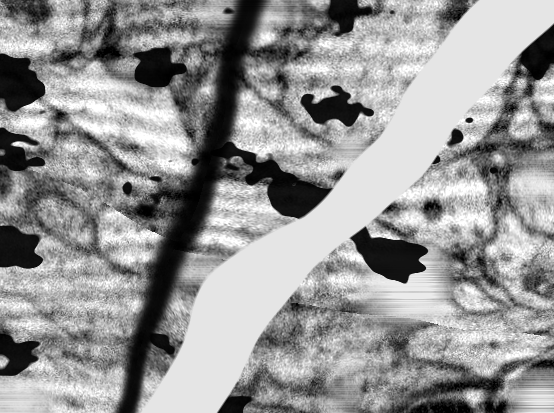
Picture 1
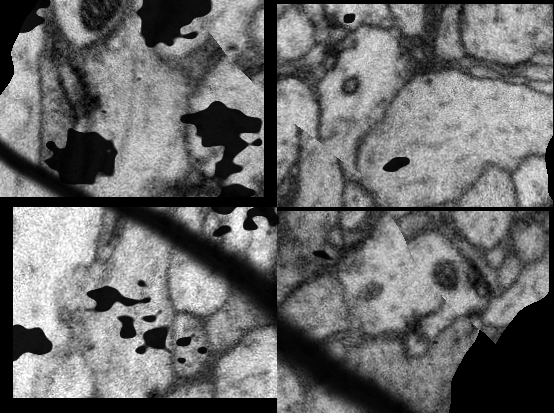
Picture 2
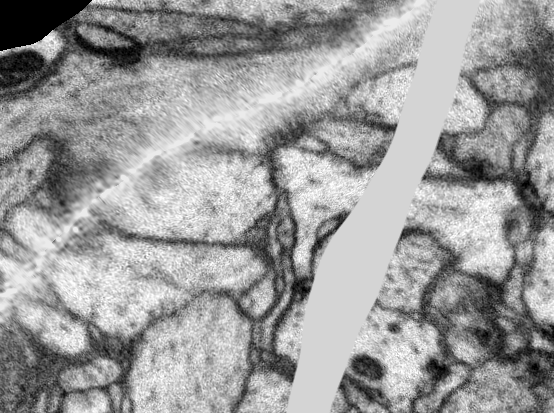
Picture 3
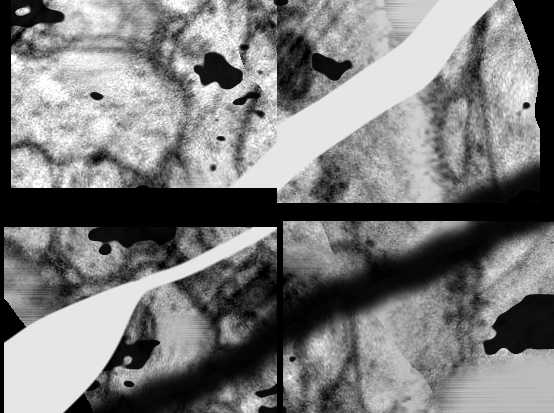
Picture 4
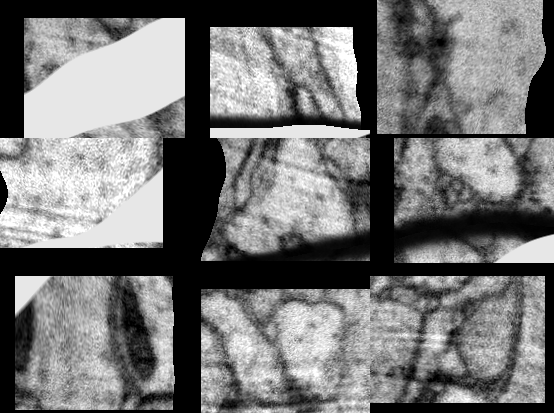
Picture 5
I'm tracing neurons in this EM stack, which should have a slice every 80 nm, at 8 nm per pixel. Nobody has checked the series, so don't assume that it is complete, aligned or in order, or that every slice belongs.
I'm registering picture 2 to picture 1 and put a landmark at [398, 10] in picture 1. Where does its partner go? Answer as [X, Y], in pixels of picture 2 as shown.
[491, 141]

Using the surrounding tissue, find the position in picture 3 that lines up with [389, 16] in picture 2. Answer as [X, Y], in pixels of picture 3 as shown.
[51, 301]

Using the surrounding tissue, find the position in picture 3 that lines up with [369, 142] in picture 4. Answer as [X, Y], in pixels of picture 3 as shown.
[122, 123]

